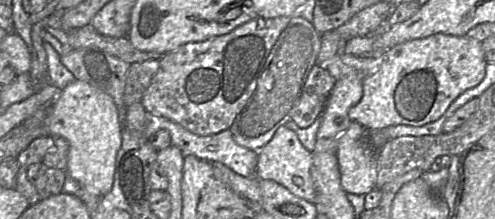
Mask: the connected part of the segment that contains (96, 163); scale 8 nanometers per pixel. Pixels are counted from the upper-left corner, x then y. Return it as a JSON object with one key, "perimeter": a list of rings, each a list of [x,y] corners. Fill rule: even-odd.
{"perimeter":[[[74,80],[59,91],[47,115],[48,135],[63,137],[69,145],[66,174],[89,193],[104,196],[112,188],[116,155],[121,146],[123,120],[112,97],[87,82]]]}

